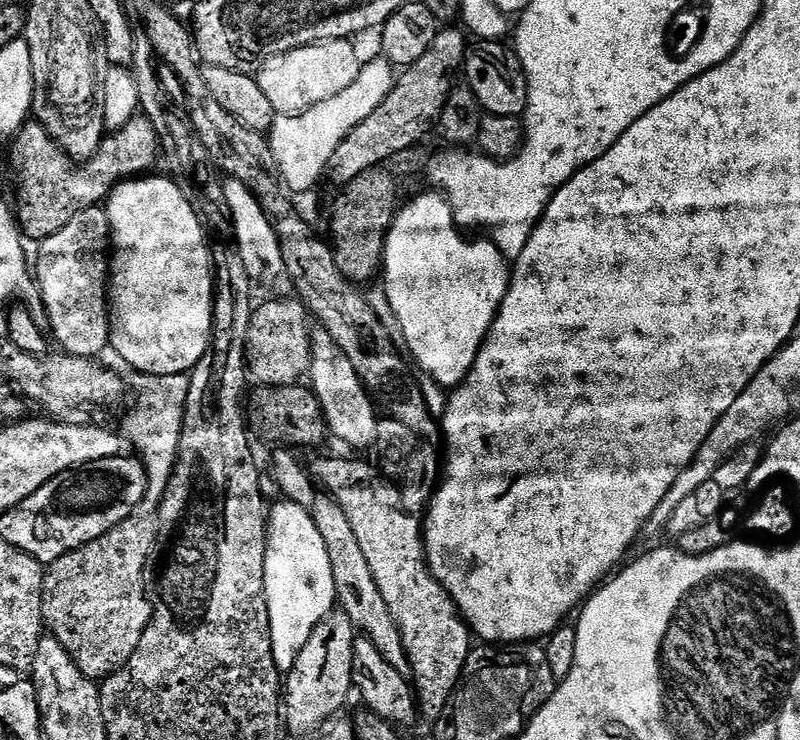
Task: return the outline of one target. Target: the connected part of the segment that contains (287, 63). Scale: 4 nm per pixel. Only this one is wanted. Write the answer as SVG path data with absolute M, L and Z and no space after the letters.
M351 39L324 40L320 44L295 48L286 54L274 54L259 65L255 73L258 86L262 86L266 99L270 106L274 106L276 113L298 116L310 110L310 106L318 106L318 102L326 102L334 98L334 94L342 94L342 90L358 78L362 59L352 44L355 43Z

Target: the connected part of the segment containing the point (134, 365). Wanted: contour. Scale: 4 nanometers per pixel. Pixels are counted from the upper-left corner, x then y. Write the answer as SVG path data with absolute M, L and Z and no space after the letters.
M144 174L139 178L122 180L113 188L106 201L108 221L112 227L110 237L110 271L108 273L108 327L110 329L110 346L128 363L133 373L145 376L183 376L191 373L197 362L206 354L208 343L212 340L212 298L214 295L214 269L212 251L208 249L206 226L198 218L194 206L182 194L175 179L157 174Z

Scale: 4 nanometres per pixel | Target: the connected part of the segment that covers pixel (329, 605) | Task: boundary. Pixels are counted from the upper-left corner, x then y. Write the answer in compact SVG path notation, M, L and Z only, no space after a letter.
M281 499L281 504L271 505L267 513L268 541L266 542L266 570L264 571L264 593L270 614L270 638L274 662L281 673L286 674L294 666L302 646L306 646L306 638L326 618L326 614L337 607L336 587L334 586L334 570L330 570L330 554L326 554L326 542L322 542L322 534L318 534L318 526L314 526L311 511L305 505L296 504L293 500Z

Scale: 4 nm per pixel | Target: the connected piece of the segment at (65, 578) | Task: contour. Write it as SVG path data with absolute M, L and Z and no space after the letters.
M129 518L123 520L118 526L114 526L114 530L102 534L102 538L94 538L94 542L86 542L86 546L76 548L72 552L67 552L62 558L58 558L54 563L47 565L44 573L42 602L44 603L45 629L68 651L70 658L74 658L78 670L82 670L82 674L87 676L88 679L97 682L112 676L118 669L128 663L128 659L134 654L134 650L138 646L138 642L142 638L146 626L152 621L152 601L150 599L149 589L146 587L146 580L144 584L144 567L147 566L148 559L152 556L152 547L156 544L156 532L146 521L136 519Z

